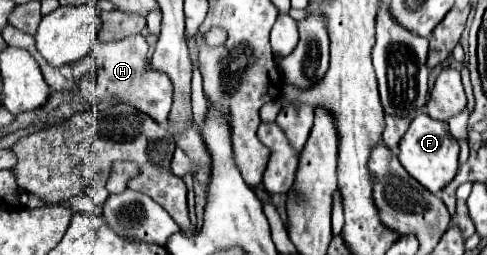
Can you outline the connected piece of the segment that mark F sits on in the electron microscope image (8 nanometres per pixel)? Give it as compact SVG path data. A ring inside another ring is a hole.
M420 113L412 119L406 135L402 137L398 159L418 183L422 183L432 193L438 193L454 179L458 171L458 143L450 135L446 121L436 121L430 115Z

